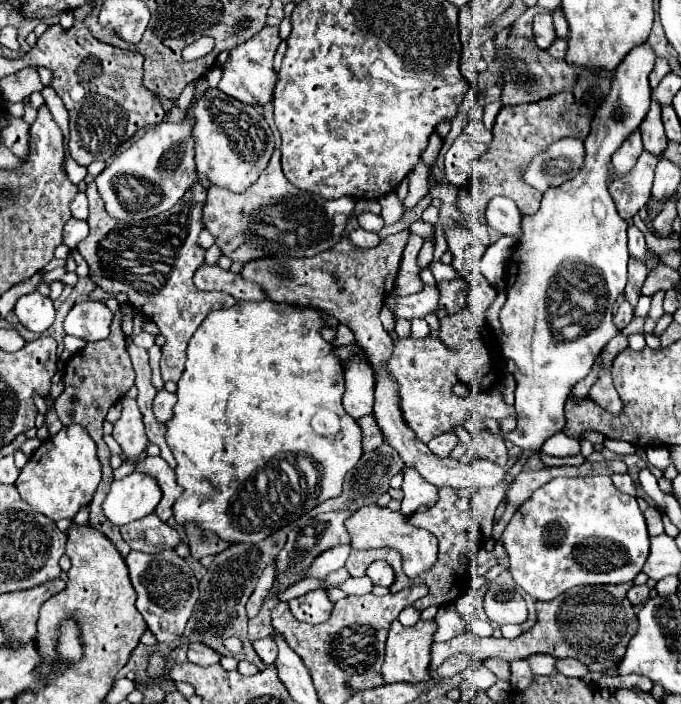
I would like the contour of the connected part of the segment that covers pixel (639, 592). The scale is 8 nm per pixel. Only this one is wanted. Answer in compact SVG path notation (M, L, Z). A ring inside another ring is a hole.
M633 585L633 587L629 589L627 597L629 597L629 601L631 601L633 605L641 605L641 603L645 603L645 601L649 599L649 587L647 587L647 585Z

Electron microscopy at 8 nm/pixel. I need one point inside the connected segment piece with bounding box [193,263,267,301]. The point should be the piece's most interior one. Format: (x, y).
(208, 277)

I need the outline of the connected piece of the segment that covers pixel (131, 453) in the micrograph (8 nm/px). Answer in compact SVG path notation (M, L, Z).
M125 397L121 399L121 403L123 403L123 415L115 423L113 437L123 447L125 457L137 457L149 445L145 429L143 429L143 419L141 419L143 415L139 413L139 405L135 399Z

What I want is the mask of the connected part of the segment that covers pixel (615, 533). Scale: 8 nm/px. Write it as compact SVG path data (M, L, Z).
M557 477L539 487L503 531L515 583L535 599L551 601L575 585L633 581L649 553L645 517L637 499L621 493L611 477Z

